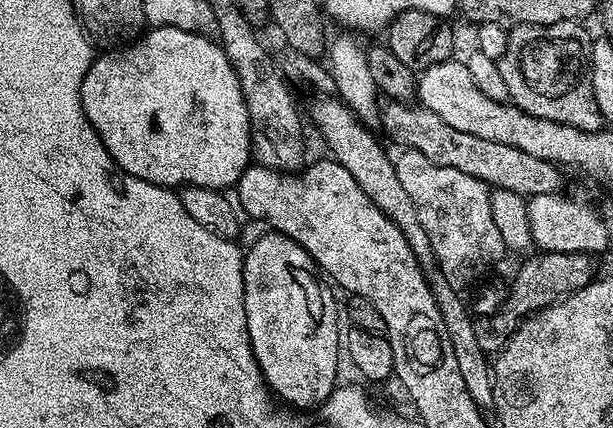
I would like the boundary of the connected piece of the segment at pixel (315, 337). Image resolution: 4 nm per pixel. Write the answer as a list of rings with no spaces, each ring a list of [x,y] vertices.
[[[265,231],[250,249],[244,250],[243,256],[243,303],[247,335],[270,394],[294,410],[324,405],[334,389],[338,388],[337,364],[343,361],[343,333],[340,328],[337,330],[339,301],[333,298],[334,290],[319,276],[317,265],[309,252],[299,247],[295,239],[282,233]]]

